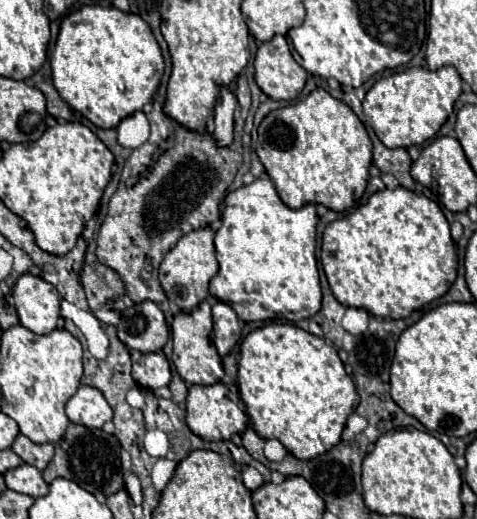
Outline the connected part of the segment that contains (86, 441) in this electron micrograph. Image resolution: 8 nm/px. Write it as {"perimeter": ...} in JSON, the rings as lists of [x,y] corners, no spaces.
{"perimeter":[[[69,424],[63,440],[55,444],[55,456],[43,470],[43,478],[47,484],[53,482],[53,478],[57,476],[69,478],[77,482],[81,488],[89,490],[99,502],[105,502],[109,494],[115,494],[125,486],[119,454],[121,454],[121,446],[115,436],[103,430],[87,430],[85,426]]]}

